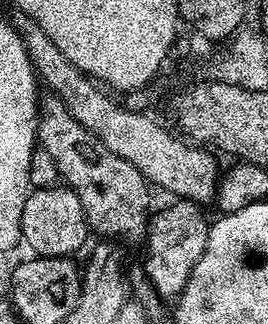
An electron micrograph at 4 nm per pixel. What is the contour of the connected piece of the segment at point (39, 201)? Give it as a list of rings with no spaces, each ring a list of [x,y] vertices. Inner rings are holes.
[[[55,183],[45,189],[34,189],[20,206],[20,237],[39,257],[70,257],[86,241],[88,226],[80,199],[73,189]]]

